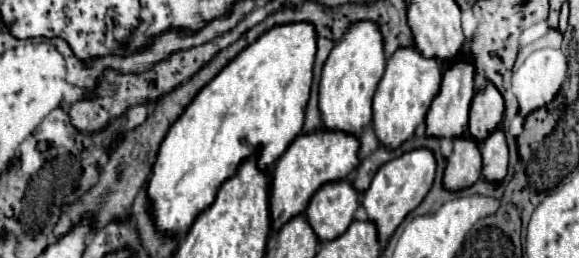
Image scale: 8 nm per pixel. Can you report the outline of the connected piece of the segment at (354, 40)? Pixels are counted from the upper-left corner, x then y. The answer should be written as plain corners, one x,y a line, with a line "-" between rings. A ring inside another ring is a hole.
360,20
348,26
344,36
336,42
322,68
320,80
320,114
324,126
330,130
346,130
362,136
372,122
372,96
384,74
386,56
380,28
372,20

